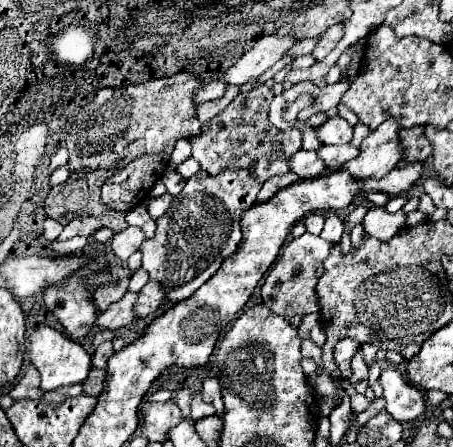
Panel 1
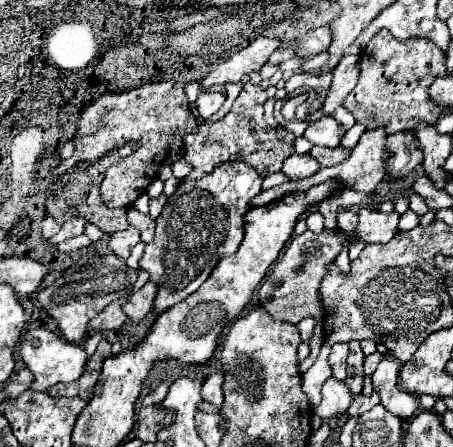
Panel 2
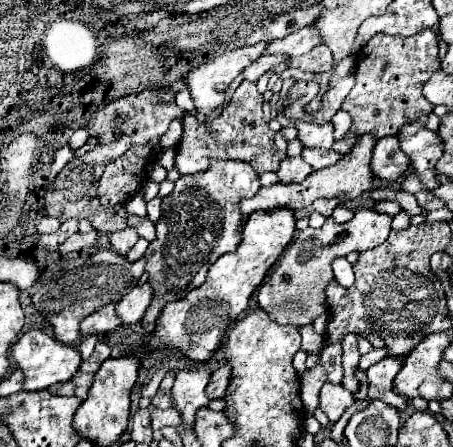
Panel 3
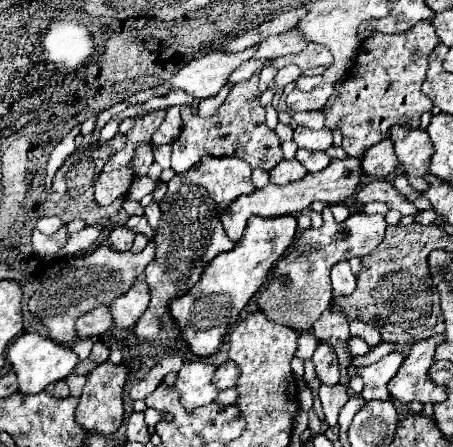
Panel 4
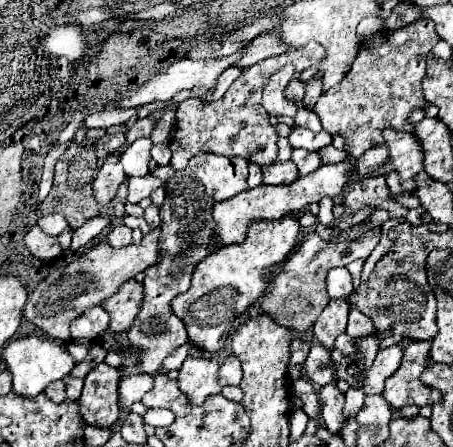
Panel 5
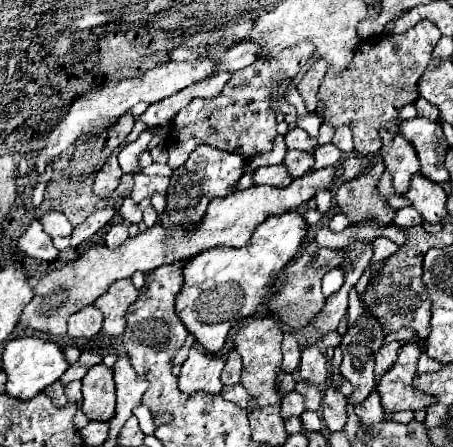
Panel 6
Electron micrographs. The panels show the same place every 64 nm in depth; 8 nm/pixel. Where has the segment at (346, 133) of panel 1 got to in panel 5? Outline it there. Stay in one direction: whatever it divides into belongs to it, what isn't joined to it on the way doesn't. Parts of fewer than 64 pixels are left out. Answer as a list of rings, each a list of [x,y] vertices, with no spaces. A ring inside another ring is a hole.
[[[294,128],[288,136],[288,142],[292,148],[304,148],[304,150],[320,150],[328,144],[332,144],[332,134],[326,130],[320,130],[320,134],[314,134],[306,128]]]

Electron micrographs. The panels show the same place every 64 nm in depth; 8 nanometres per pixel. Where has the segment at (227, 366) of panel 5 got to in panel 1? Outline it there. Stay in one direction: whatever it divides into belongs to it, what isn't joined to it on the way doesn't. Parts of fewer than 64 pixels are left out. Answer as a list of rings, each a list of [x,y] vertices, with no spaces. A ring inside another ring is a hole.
[[[208,378],[202,386],[202,398],[204,402],[210,402],[214,408],[216,408],[216,414],[222,414],[222,394],[220,394],[220,384],[218,384],[218,378]]]

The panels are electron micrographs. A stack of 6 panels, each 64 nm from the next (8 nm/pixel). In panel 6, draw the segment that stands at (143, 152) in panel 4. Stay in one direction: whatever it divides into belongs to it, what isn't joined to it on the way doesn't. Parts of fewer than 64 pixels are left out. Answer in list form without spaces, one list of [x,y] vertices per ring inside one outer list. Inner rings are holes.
[[[146,128],[136,142],[126,144],[117,156],[118,162],[123,172],[126,174],[136,174],[138,168],[138,154],[146,150],[146,146],[150,144],[152,138],[162,138],[162,128]]]

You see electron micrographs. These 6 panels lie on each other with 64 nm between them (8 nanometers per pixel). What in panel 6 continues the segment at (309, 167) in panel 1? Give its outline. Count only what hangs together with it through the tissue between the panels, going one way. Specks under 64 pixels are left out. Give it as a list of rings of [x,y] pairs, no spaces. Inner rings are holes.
[[[282,164],[256,168],[252,180],[254,180],[256,186],[268,184],[268,186],[276,186],[276,188],[284,188],[284,186],[288,186],[292,182],[292,178],[288,174],[284,174],[284,166]]]

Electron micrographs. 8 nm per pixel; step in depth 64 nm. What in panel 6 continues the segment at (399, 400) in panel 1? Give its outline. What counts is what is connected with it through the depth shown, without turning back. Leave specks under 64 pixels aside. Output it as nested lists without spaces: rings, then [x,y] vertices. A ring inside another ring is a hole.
[[[390,342],[390,344],[384,344],[384,348],[380,348],[380,352],[376,354],[376,380],[382,376],[382,372],[386,372],[394,360],[396,360],[396,352],[400,348],[400,342]]]

